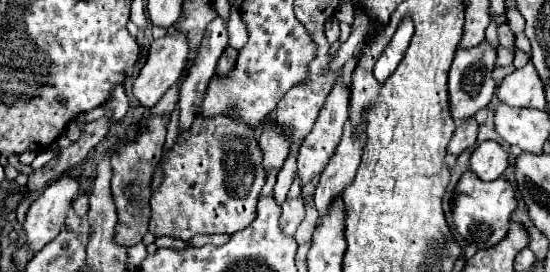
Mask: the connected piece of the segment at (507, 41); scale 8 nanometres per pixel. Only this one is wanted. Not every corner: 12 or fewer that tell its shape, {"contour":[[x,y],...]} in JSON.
{"contour":[[501,24],[499,42],[501,46],[515,52],[515,36],[509,24]]}

